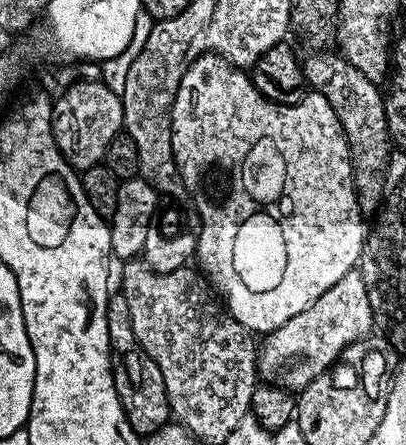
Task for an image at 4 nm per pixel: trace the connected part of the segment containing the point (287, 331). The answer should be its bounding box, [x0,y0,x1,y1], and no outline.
[256,268,375,391]

